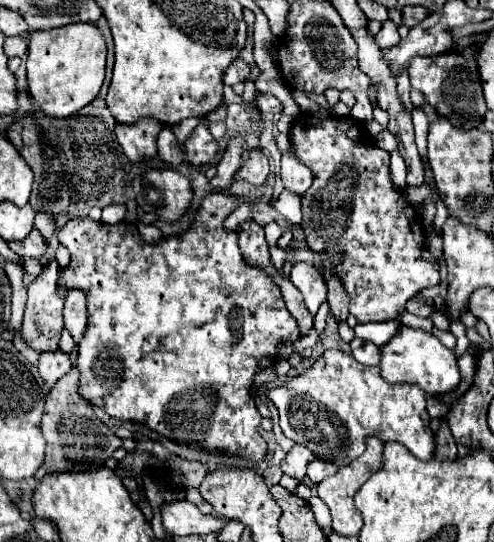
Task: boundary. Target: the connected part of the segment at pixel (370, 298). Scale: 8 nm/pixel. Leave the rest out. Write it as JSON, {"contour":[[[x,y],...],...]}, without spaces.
{"contour":[[[303,115],[291,129],[291,143],[297,157],[313,171],[313,185],[301,197],[301,229],[305,233],[307,245],[315,253],[331,253],[333,273],[339,277],[351,299],[351,315],[355,315],[357,323],[369,323],[397,319],[399,313],[405,311],[405,303],[417,291],[435,287],[439,283],[439,273],[429,261],[421,257],[421,253],[425,251],[425,229],[419,219],[417,207],[411,205],[391,181],[389,153],[381,151],[375,145],[357,145],[361,137],[363,133],[359,131],[357,123],[351,131],[339,131],[339,117],[317,119],[317,125],[313,125],[313,115]]]}

